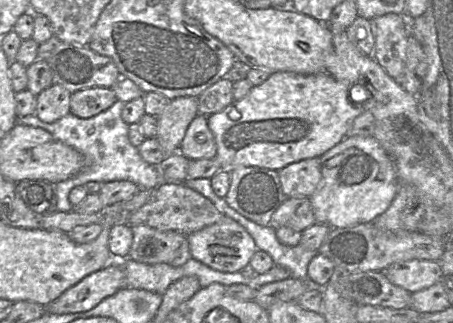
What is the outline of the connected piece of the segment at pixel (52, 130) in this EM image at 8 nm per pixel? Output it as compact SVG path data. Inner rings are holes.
M117 100L107 110L86 119L71 113L52 123L41 121L35 114L17 118L16 124L44 129L55 139L78 150L85 158L85 167L80 172L54 185L57 212L72 211L73 205L69 201L70 191L74 187L84 186L90 181L103 184L127 180L145 190L154 190L166 182L159 172L158 165L146 162L141 157L138 148L131 144L128 137L129 125L123 121L121 116L124 105L125 103Z

